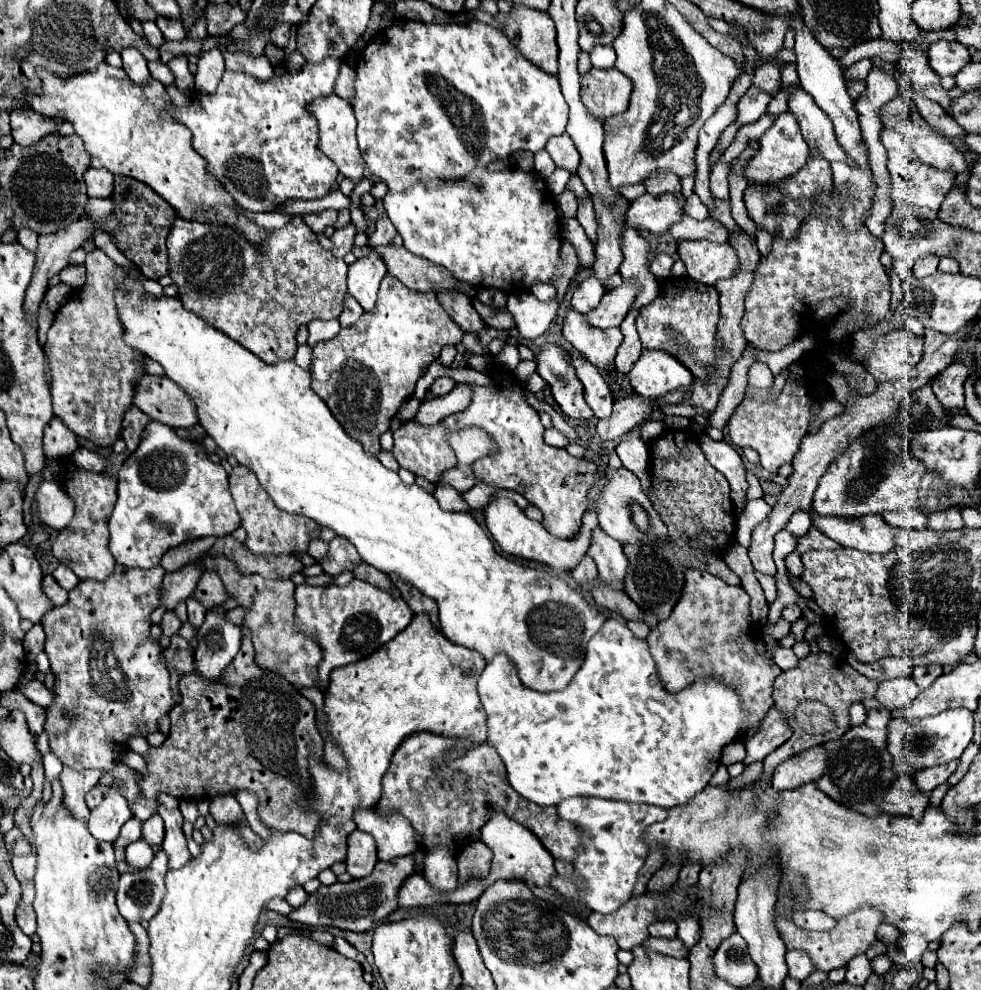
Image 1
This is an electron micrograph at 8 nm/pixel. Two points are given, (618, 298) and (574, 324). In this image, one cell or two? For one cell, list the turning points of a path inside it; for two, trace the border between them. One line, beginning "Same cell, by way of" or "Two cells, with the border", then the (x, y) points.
Two cells, with the border (585, 315), (585, 323), (588, 323), (589, 327), (599, 328), (600, 330), (605, 330), (606, 328), (611, 327), (620, 327)

